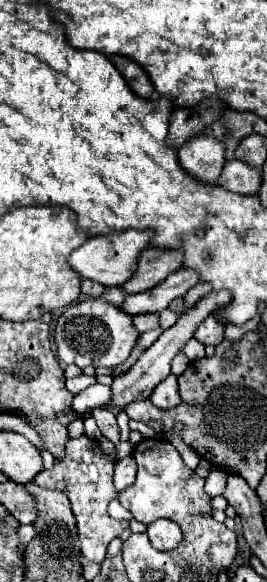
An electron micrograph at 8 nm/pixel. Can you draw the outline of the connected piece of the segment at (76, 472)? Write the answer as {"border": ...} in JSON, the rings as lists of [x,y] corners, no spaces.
{"border":[[[82,435],[82,437],[70,439],[66,443],[64,459],[56,459],[52,469],[44,469],[34,477],[36,485],[46,487],[46,489],[58,489],[58,491],[66,493],[66,497],[72,503],[74,517],[76,517],[78,537],[82,543],[82,555],[88,561],[96,561],[96,563],[104,561],[108,543],[114,537],[118,537],[124,529],[128,529],[128,525],[130,525],[130,521],[112,519],[106,511],[108,503],[112,499],[116,499],[116,495],[118,495],[118,491],[114,489],[114,483],[112,483],[112,471],[114,471],[114,461],[110,461],[102,453],[98,441]]]}

